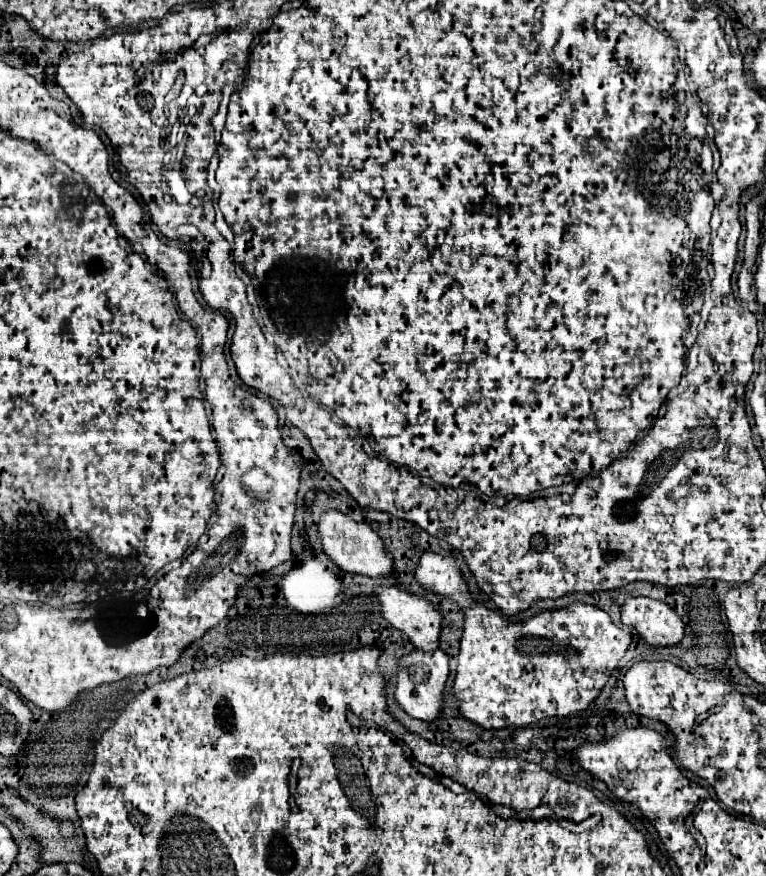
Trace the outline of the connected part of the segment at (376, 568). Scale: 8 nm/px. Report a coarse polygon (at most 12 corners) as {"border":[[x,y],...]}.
{"border":[[337,509],[323,511],[323,553],[343,571],[385,577],[381,537]]}

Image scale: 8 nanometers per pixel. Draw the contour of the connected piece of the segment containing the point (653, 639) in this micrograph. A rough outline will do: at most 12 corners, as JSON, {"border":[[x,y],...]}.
{"border":[[651,597],[621,605],[649,645],[675,645],[683,637],[681,617]]}

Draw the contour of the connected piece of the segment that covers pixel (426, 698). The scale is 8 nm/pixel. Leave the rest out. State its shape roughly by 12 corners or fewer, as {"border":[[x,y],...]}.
{"border":[[413,649],[397,659],[393,689],[407,715],[433,721],[447,655]]}

